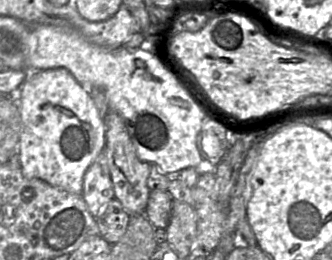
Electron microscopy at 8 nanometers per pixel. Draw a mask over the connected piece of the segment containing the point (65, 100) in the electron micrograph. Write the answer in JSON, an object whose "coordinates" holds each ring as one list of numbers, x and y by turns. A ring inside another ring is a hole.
{"coordinates":[[26,67,24,71,28,76,19,87,21,128,18,147,21,172,28,179,38,178,69,193,81,194,85,172,105,148,104,118,89,93,66,68,37,70]]}

